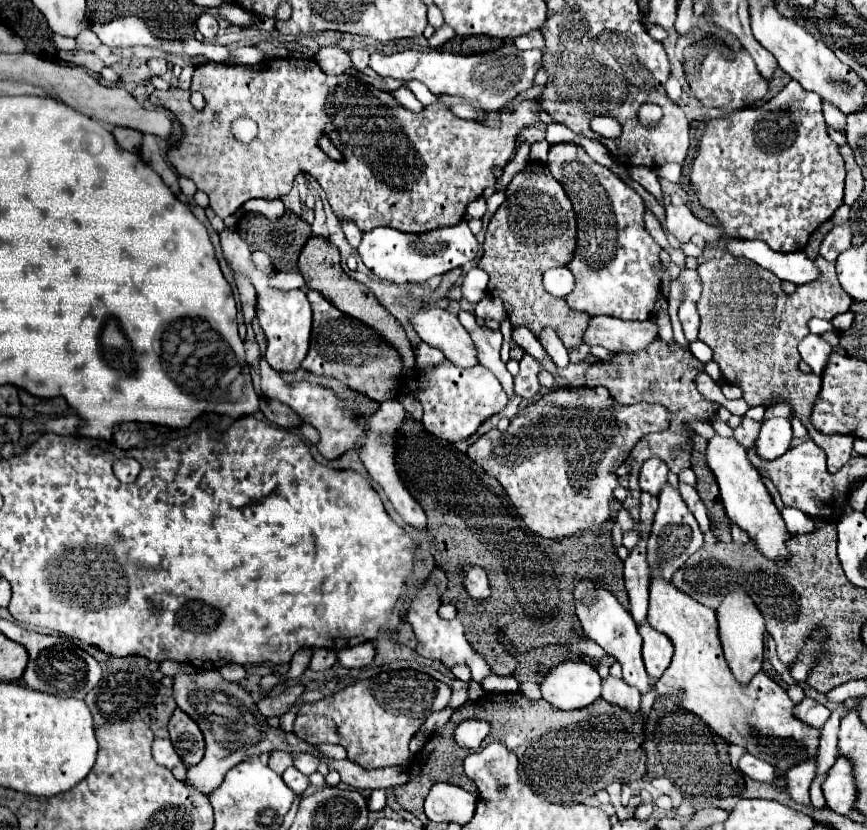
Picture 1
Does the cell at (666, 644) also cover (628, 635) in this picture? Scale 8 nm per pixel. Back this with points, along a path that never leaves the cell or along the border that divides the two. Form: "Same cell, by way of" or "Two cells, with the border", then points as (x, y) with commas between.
Two cells, with the border (638, 626), (638, 631), (643, 639), (642, 657), (650, 678)

